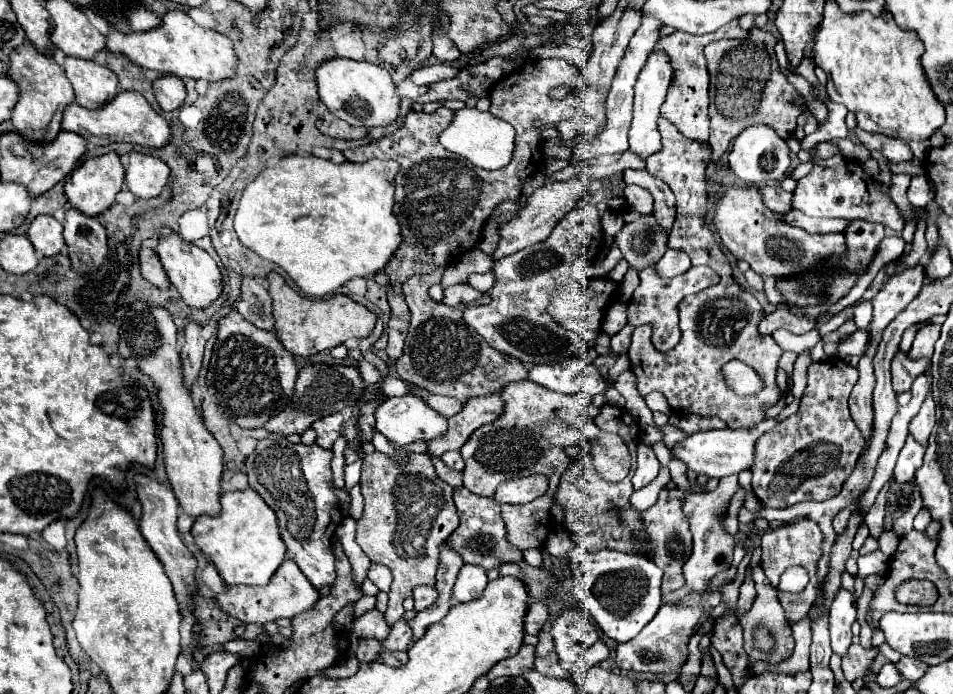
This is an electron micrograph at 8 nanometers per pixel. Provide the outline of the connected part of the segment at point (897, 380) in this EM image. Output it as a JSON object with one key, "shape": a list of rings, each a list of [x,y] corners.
{"shape":[[[902,352],[896,354],[896,358],[892,360],[892,386],[896,394],[908,392],[912,388],[912,382],[916,376],[924,374],[930,366],[928,358],[918,358],[918,360],[910,360],[908,356],[904,356]]]}

